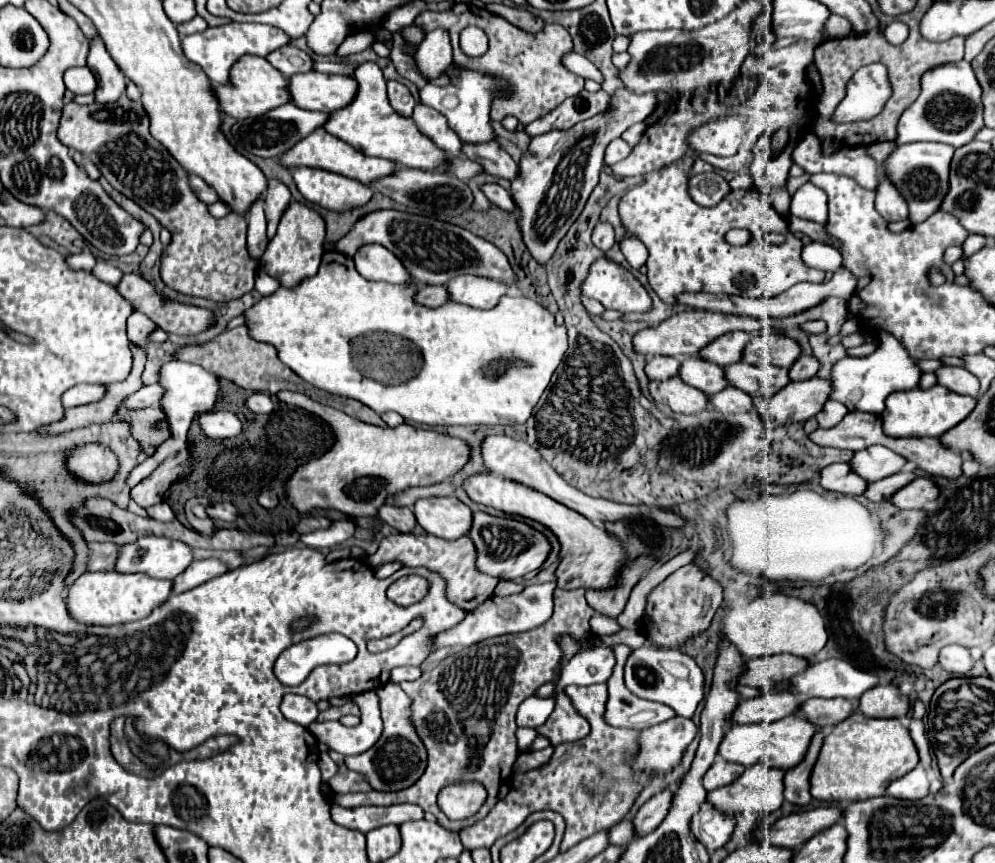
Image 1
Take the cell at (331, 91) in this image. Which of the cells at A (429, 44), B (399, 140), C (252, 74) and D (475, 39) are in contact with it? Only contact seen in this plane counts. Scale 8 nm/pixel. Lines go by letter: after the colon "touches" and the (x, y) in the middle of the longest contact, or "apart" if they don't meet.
A: apart
B: touches (351, 101)
C: touches (287, 90)
D: apart

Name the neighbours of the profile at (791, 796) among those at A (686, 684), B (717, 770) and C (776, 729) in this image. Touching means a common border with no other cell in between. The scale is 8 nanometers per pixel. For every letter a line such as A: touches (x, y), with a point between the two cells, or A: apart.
A: apart
B: apart
C: touches (806, 751)

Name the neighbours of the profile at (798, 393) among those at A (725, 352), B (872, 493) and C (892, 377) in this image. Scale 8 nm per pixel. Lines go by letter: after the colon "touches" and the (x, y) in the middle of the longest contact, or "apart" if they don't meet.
A: apart
B: apart
C: touches (830, 388)

